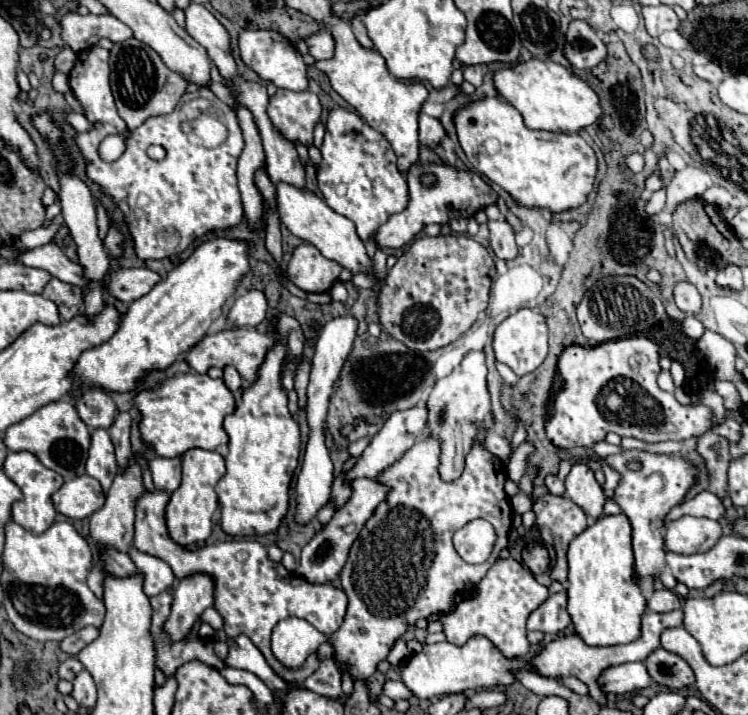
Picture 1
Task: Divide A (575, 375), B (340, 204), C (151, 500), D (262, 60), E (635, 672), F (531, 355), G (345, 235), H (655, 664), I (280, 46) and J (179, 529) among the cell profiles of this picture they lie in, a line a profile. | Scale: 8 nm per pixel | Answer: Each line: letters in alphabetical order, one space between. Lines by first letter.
A
B
C
D I
E
F
G
H
J

